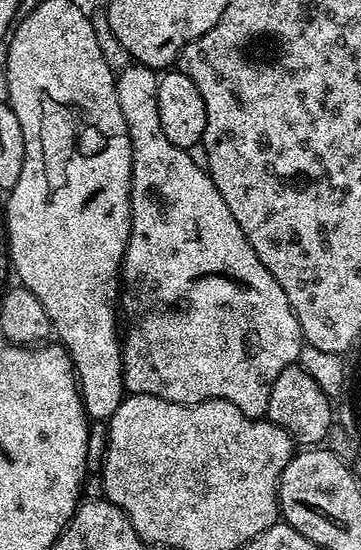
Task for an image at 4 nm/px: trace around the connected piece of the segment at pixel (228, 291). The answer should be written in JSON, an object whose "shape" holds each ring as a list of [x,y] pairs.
{"shape":[[[131,62],[123,72],[117,73],[118,85],[116,98],[120,102],[120,114],[124,114],[124,126],[128,126],[128,138],[132,146],[132,178],[130,179],[130,237],[126,240],[126,258],[120,269],[120,312],[124,317],[124,335],[122,342],[122,383],[127,393],[139,396],[148,394],[156,398],[164,398],[177,404],[199,404],[205,400],[227,400],[236,405],[245,416],[265,417],[268,410],[268,398],[272,390],[272,382],[280,378],[285,368],[298,364],[298,356],[302,352],[302,331],[300,322],[296,322],[296,314],[292,306],[288,306],[288,294],[280,290],[280,282],[268,274],[264,262],[256,258],[256,250],[248,242],[244,230],[232,218],[232,210],[228,210],[228,202],[220,198],[220,190],[212,182],[209,172],[201,163],[193,160],[191,153],[180,146],[172,146],[168,142],[164,130],[160,126],[160,102],[158,101],[159,73],[143,64]]]}

